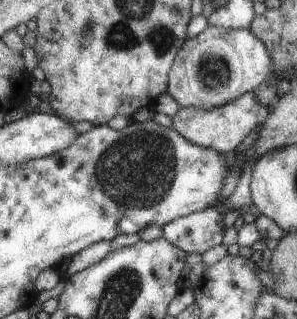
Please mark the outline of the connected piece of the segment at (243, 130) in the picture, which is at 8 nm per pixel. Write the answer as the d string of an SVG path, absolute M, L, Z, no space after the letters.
M245 92L241 97L228 101L225 105L218 105L212 109L196 107L179 107L171 117L171 128L177 131L182 138L194 145L214 149L216 153L230 154L235 150L243 139L258 125L259 117L265 107L258 105L254 93Z

